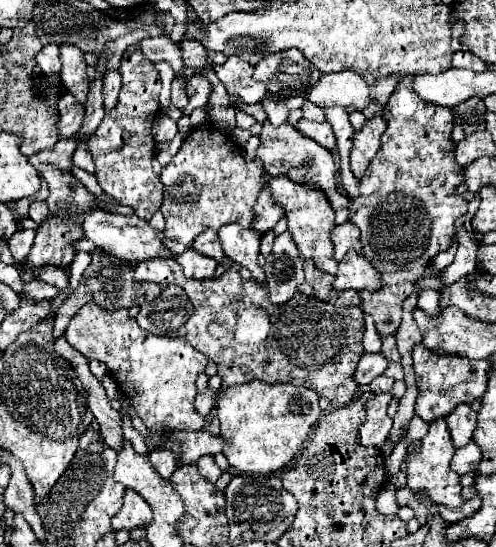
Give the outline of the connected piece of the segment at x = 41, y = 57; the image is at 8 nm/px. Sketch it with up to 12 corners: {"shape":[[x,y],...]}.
{"shape":[[46,45],[36,55],[46,75],[60,71],[58,45]]}

